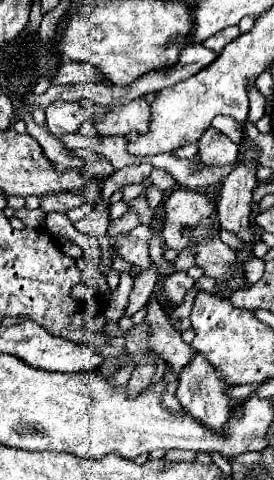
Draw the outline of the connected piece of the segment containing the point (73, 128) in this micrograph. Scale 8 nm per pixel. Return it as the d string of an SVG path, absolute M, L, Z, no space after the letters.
M56 101L50 107L46 107L46 127L52 135L76 133L78 127L91 117L92 113L83 108L80 103Z

